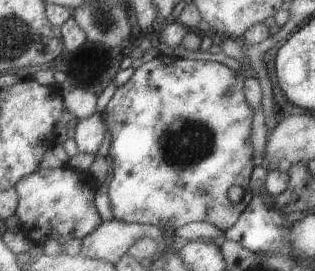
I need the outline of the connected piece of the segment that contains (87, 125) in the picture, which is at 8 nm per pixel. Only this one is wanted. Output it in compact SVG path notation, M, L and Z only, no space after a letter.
M95 112L78 120L74 139L81 153L97 154L108 130L102 119L103 114Z

